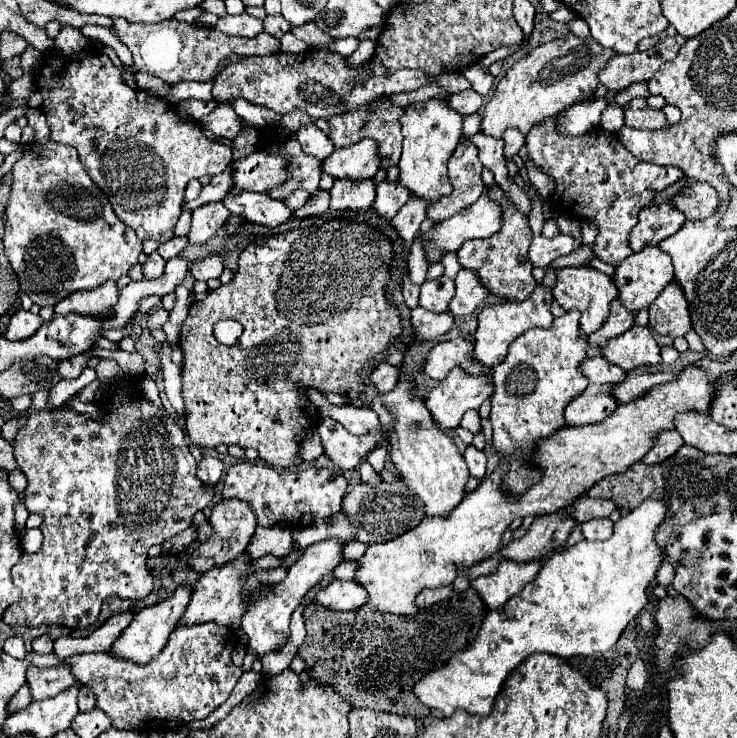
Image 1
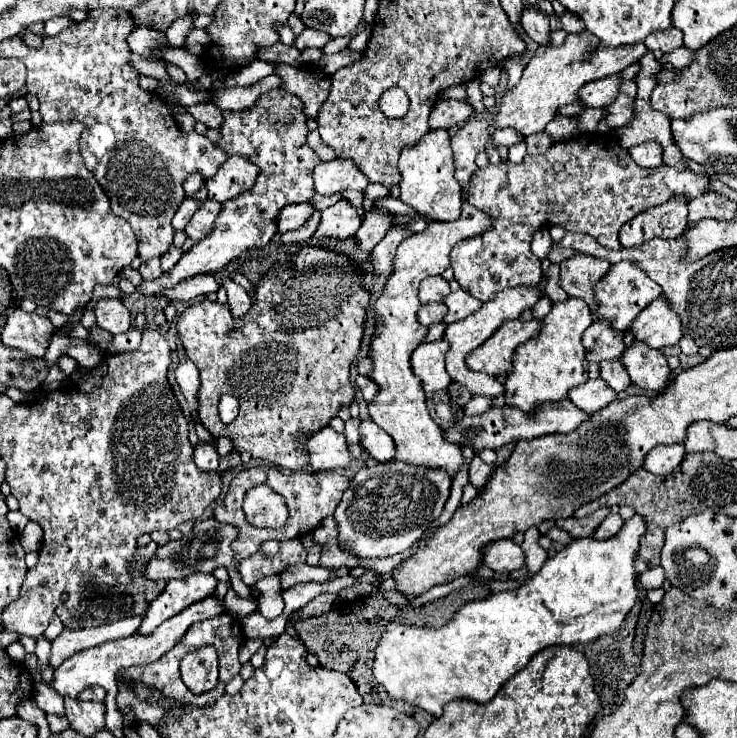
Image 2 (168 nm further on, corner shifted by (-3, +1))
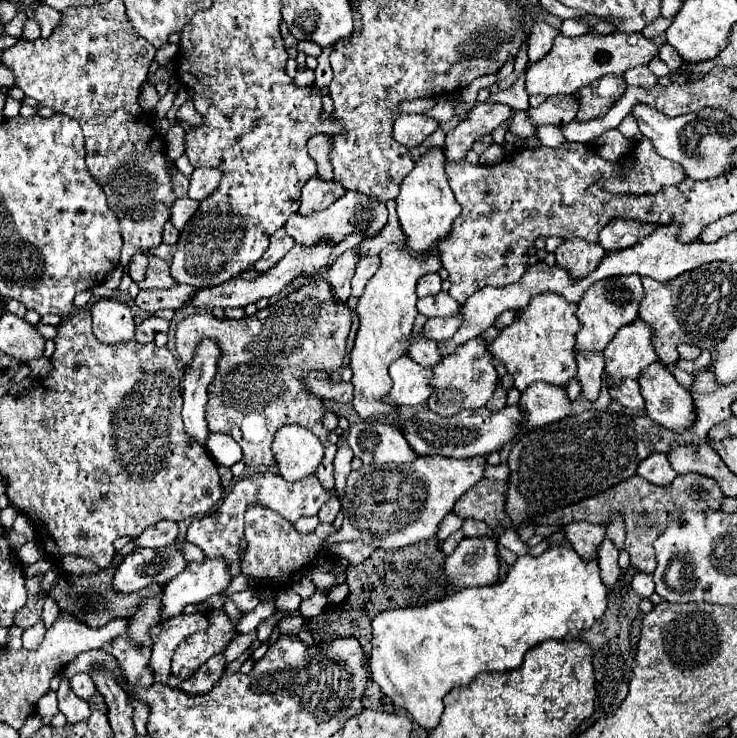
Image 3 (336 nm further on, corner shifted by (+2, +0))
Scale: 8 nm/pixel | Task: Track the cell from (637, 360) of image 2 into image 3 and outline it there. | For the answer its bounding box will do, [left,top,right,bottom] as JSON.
[637,361,693,433]

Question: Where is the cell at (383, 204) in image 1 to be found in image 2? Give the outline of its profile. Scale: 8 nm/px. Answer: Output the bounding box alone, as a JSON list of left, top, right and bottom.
[354,206,390,254]

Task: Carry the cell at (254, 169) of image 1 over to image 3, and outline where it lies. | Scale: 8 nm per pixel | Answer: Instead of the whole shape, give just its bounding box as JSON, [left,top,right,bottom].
[189,167,223,201]

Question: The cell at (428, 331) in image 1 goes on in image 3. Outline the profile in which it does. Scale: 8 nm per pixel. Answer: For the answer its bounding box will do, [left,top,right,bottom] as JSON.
[417,291,459,319]

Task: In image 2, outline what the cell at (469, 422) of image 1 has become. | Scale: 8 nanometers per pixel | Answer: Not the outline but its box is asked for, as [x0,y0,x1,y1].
[464,396,492,414]

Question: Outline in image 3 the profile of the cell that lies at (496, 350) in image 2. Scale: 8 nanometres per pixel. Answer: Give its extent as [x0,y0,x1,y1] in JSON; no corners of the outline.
[427,337,497,415]

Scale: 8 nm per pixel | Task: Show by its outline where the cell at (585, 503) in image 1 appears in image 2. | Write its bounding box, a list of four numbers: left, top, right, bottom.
[556,508,610,538]

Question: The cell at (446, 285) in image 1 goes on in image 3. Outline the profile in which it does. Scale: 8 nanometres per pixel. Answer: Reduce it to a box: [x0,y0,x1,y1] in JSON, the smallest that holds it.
[417,273,441,297]

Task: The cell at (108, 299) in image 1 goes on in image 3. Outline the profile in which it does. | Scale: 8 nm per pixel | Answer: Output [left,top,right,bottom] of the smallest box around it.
[91,299,135,343]

